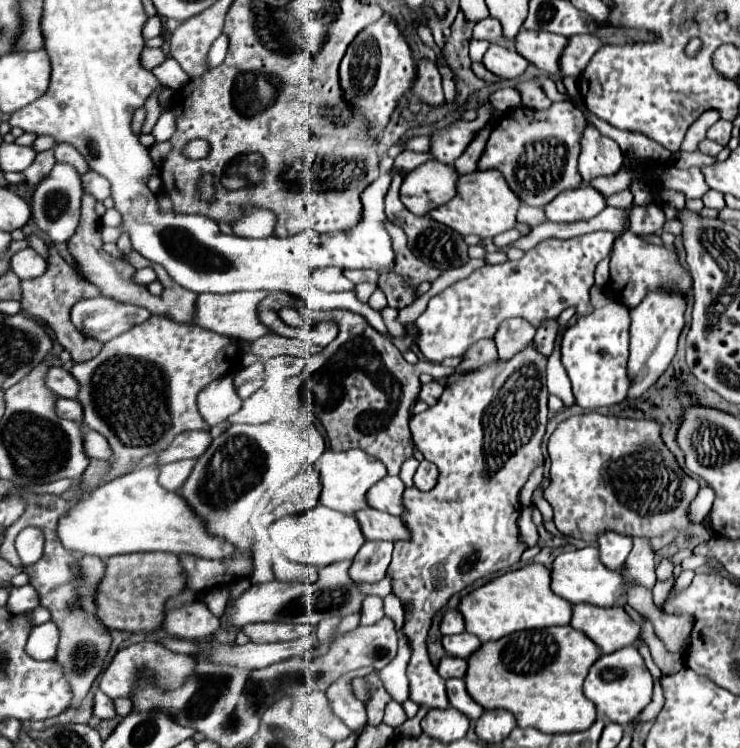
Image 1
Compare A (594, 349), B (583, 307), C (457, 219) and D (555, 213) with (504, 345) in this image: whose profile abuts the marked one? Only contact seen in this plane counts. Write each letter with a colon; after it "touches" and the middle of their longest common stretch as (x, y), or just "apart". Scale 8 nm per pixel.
A: apart
B: touches (514, 317)
C: apart
D: apart

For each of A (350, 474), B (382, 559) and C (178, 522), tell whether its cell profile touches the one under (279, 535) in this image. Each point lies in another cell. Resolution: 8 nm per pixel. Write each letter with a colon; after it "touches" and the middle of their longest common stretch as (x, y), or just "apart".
A: touches (334, 509)
B: touches (359, 549)
C: apart

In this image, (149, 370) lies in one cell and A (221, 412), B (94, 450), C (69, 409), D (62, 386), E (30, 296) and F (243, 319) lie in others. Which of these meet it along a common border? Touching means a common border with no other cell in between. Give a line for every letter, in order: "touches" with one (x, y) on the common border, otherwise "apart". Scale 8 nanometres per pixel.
A: touches (201, 391)
B: touches (103, 437)
C: touches (82, 409)
D: touches (77, 383)
E: touches (91, 358)
F: touches (214, 331)

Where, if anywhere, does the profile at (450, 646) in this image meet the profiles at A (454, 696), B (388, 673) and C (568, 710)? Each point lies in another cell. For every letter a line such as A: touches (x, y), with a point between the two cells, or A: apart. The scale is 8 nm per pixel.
A: apart
B: apart
C: touches (474, 651)

